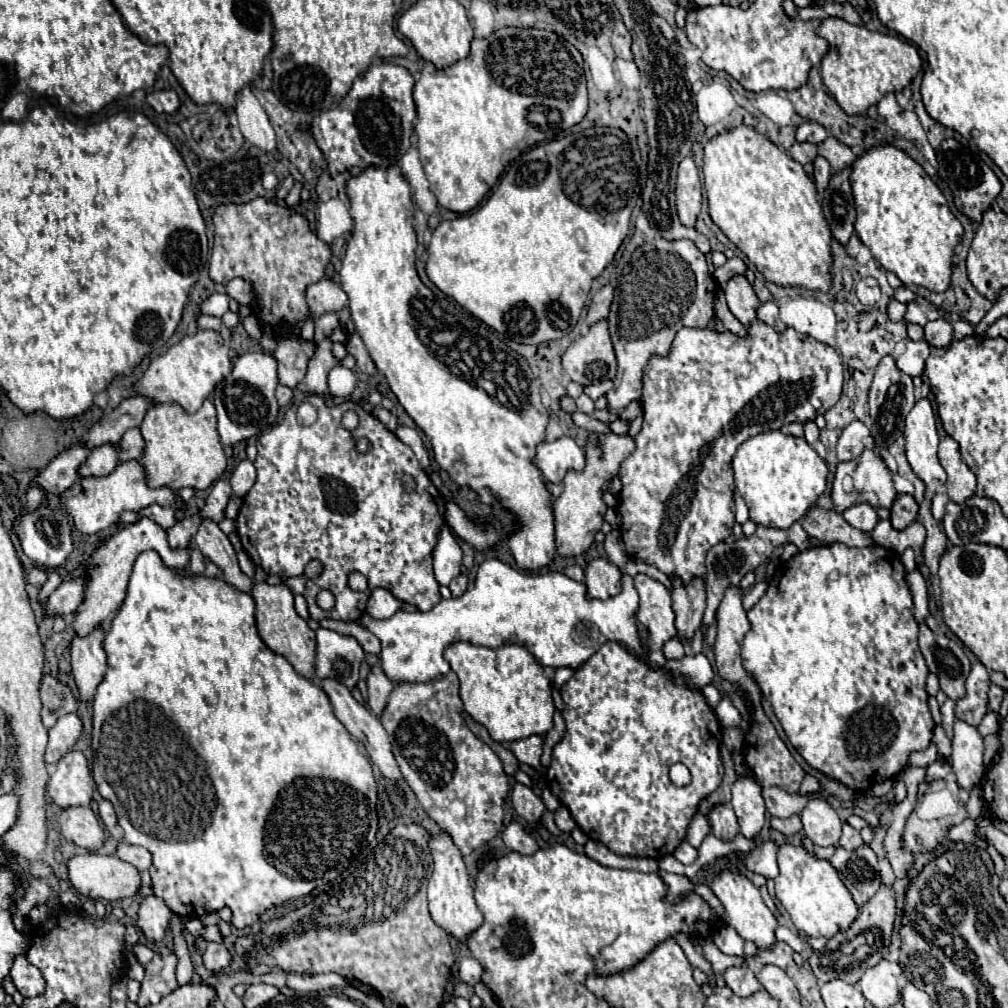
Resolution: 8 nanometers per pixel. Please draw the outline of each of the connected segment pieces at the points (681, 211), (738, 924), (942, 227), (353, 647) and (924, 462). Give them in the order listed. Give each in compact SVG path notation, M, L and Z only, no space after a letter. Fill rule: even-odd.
M692 157L682 159L676 181L676 209L684 227L694 227L702 205L702 185Z
M722 869L718 871L712 881L710 881L710 889L714 891L714 895L720 899L722 907L724 907L724 913L728 917L728 923L736 929L736 933L742 937L742 939L748 939L748 941L754 941L756 945L768 949L776 943L774 939L774 929L778 925L778 921L774 919L774 915L770 913L770 909L766 907L766 903L762 901L760 897L760 891L752 885L750 879L746 879L742 873L738 871L732 871L732 869Z
M876 145L852 163L850 185L856 203L854 227L874 259L904 285L912 283L936 293L946 291L954 247L964 231L926 171L898 147Z
M330 629L316 631L316 677L332 677L352 689L358 683L358 669L364 661L364 649L350 635L338 635Z
M920 399L914 409L906 415L906 457L914 473L930 485L934 479L946 481L946 473L938 463L938 429L934 421L934 411L928 399Z

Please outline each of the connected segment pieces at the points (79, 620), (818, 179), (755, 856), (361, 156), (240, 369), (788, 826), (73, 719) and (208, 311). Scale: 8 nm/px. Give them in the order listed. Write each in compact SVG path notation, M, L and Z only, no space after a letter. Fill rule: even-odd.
M142 517L138 519L136 523L120 529L116 535L104 539L98 543L96 551L90 553L72 573L70 577L76 579L76 577L84 577L84 601L78 605L78 609L74 611L74 621L72 621L72 631L74 635L78 637L86 637L90 635L94 629L98 627L106 627L112 619L112 615L120 609L124 597L126 597L126 587L128 587L128 577L132 573L132 565L136 561L136 557L144 551L156 551L162 561L170 567L170 569L176 569L180 575L186 573L188 565L190 565L190 553L192 553L192 547L186 547L186 549L172 549L168 545L168 535L166 531L156 525L154 521Z
M816 157L814 159L814 183L816 183L818 193L826 191L830 177L832 177L832 169L830 169L828 161L824 157Z
M764 841L754 851L748 853L744 865L754 873L764 875L766 879L776 879L778 877L776 853L778 853L778 845L774 841Z
M376 63L354 81L354 87L336 107L326 109L312 119L312 137L326 157L330 177L352 169L362 171L370 165L384 169L398 165L400 157L410 147L412 121L416 117L412 89L414 77L408 69Z
M244 353L234 361L232 373L218 383L212 393L212 403L218 411L218 435L224 445L236 445L270 429L278 417L278 403L274 391L278 387L276 363L268 353Z
M792 815L792 817L786 817L786 819L778 819L778 817L772 817L772 827L784 835L796 835L802 831L802 823L800 823L800 817L798 815Z
M64 715L56 721L56 725L48 731L46 745L46 763L58 763L62 755L66 755L74 743L78 741L82 731L82 721L76 715Z
M214 293L210 295L206 301L202 301L200 305L200 313L198 315L214 315L214 317L222 317L228 311L228 295L226 293Z

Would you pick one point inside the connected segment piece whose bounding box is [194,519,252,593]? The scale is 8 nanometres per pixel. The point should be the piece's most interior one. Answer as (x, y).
(213, 543)

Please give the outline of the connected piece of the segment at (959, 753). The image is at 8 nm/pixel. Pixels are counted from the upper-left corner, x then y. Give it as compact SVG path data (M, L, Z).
M958 719L954 723L950 763L960 789L970 791L978 783L980 773L984 769L982 753L984 753L984 739L980 737L978 729Z

